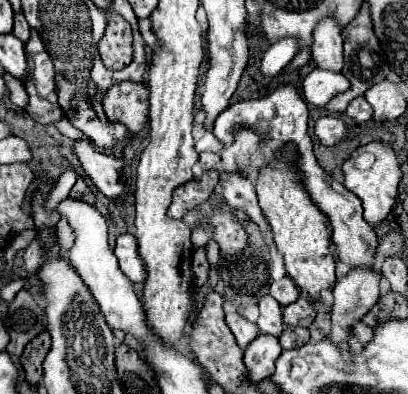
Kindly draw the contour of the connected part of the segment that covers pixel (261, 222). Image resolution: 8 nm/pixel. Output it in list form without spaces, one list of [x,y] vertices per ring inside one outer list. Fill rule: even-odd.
[[[232,174],[232,176],[226,176],[226,192],[224,192],[224,200],[228,202],[228,206],[232,208],[240,208],[242,212],[246,212],[246,216],[258,224],[262,236],[264,236],[264,242],[268,244],[268,248],[274,248],[274,242],[272,242],[272,232],[270,232],[270,226],[266,224],[268,220],[264,218],[262,214],[262,208],[258,204],[258,198],[256,198],[256,190],[254,190],[254,184],[246,178],[240,178],[238,174]]]

